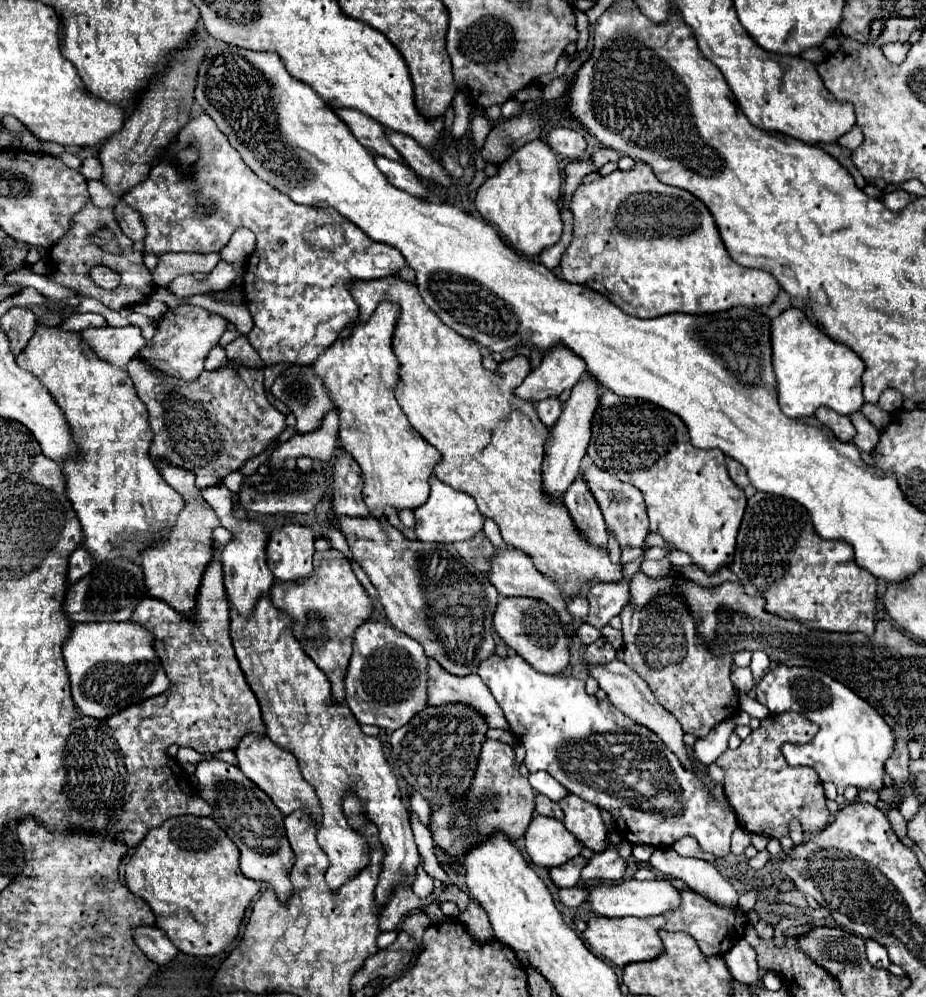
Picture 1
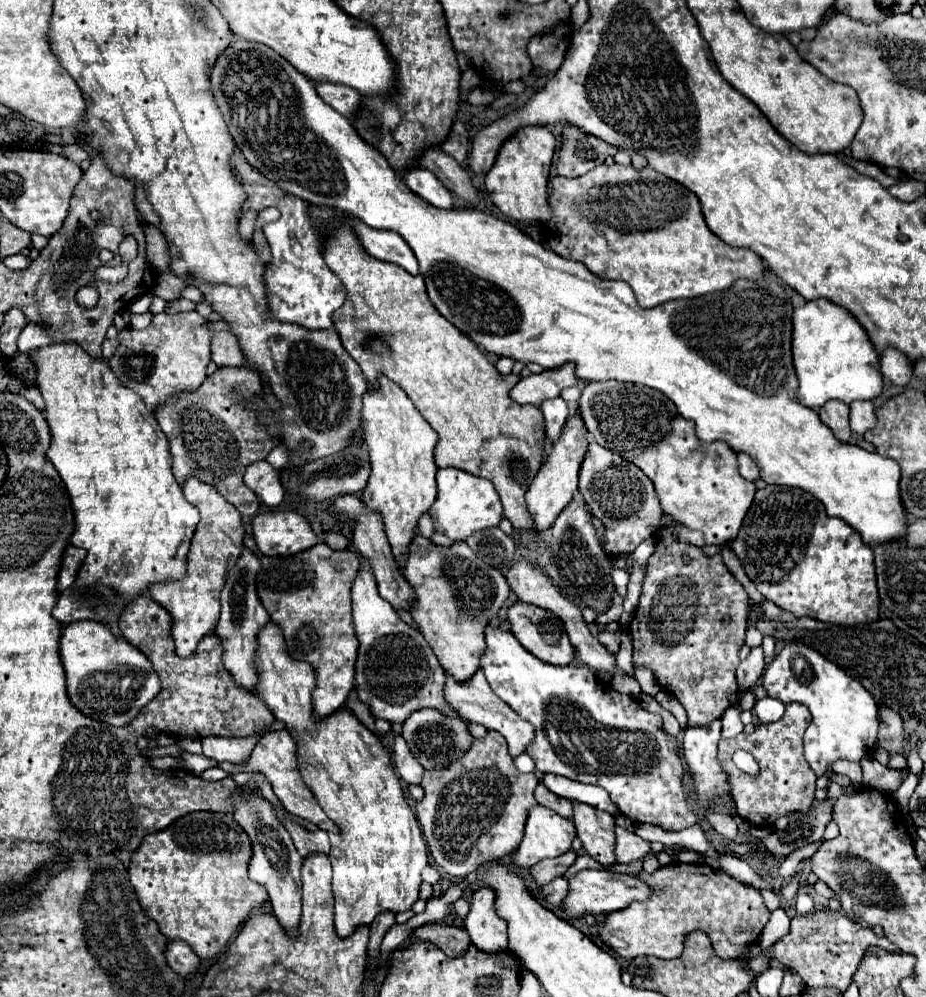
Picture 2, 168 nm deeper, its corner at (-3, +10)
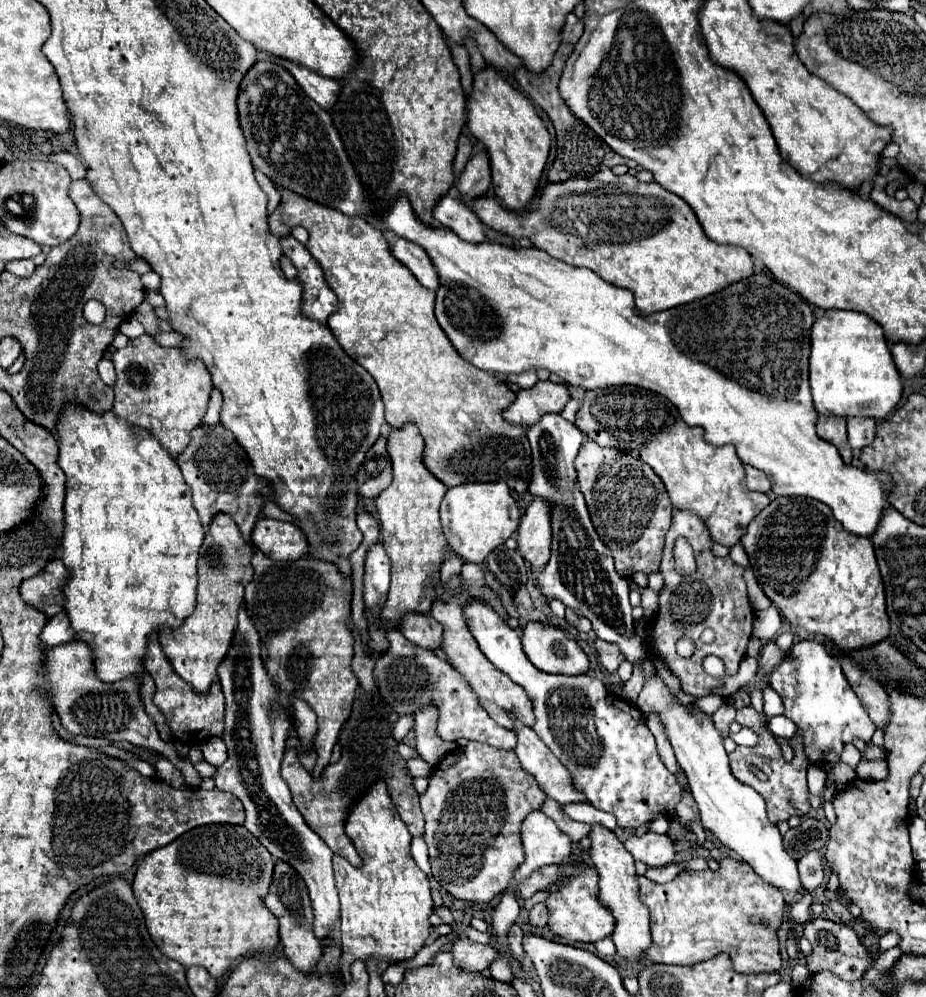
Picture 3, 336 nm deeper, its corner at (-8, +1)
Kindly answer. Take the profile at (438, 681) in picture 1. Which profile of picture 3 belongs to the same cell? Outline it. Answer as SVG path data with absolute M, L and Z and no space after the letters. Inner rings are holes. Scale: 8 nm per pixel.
M516 721L516 735L518 735L518 745L514 749L514 753L518 755L522 767L532 773L538 781L538 785L544 789L544 793L552 799L556 799L558 803L566 805L566 803L580 803L580 801L588 801L584 799L584 793L582 791L576 791L574 783L572 783L572 777L570 777L570 771L558 761L558 757L544 745L544 741L526 725L522 725L520 721Z

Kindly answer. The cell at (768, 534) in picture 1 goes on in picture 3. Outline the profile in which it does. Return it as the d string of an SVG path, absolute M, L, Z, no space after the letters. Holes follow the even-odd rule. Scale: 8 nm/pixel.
M776 497L748 525L742 545L762 591L790 625L802 627L810 635L826 635L848 651L888 637L884 585L872 541L844 531L822 501Z

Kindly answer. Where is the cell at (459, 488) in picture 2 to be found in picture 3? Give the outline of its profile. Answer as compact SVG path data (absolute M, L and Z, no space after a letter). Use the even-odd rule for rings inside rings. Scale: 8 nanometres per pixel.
M498 481L498 483L462 483L462 485L448 489L448 495L444 497L442 507L440 507L440 521L442 521L442 529L444 529L444 535L450 543L450 547L466 561L482 563L498 545L502 545L506 539L510 539L512 533L518 529L520 505L510 495L508 485L502 481Z

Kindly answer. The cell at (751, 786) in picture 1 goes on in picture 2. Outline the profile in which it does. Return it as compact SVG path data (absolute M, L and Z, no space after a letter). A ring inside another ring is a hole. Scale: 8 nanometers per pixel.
M791 702L781 720L759 724L751 734L741 732L735 738L721 738L719 742L719 764L727 772L731 784L731 796L737 806L737 814L743 820L749 820L753 826L773 826L777 818L785 816L787 812L807 812L815 802L815 780L811 766L807 766L804 757L803 737L807 726L811 722L811 714L807 706ZM737 750L747 750L753 754L755 762L759 764L759 774L751 776L741 772L731 756Z

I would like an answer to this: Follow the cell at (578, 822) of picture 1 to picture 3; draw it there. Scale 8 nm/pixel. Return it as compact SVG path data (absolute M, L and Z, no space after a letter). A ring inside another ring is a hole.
M594 825L590 831L590 839L592 839L592 849L590 849L590 857L594 867L600 873L600 893L598 893L598 901L610 909L610 913L616 919L616 929L612 933L612 941L616 945L616 953L626 959L628 963L638 963L644 959L648 947L650 947L650 913L648 907L640 901L638 895L638 875L634 869L634 859L632 855L628 855L628 851L624 849L624 845L618 841L618 837L600 827Z

